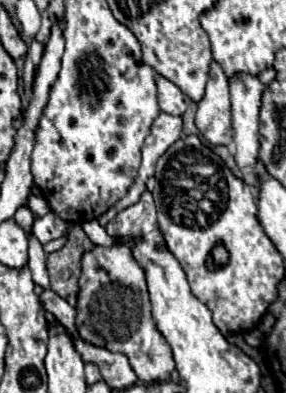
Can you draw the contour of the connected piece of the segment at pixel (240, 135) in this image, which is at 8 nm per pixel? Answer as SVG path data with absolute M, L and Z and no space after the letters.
M237 74L237 78L229 78L231 90L231 110L233 110L233 130L235 130L235 144L237 144L237 166L243 172L243 180L247 184L257 186L257 128L259 128L259 108L261 108L261 94L265 86L251 74Z

